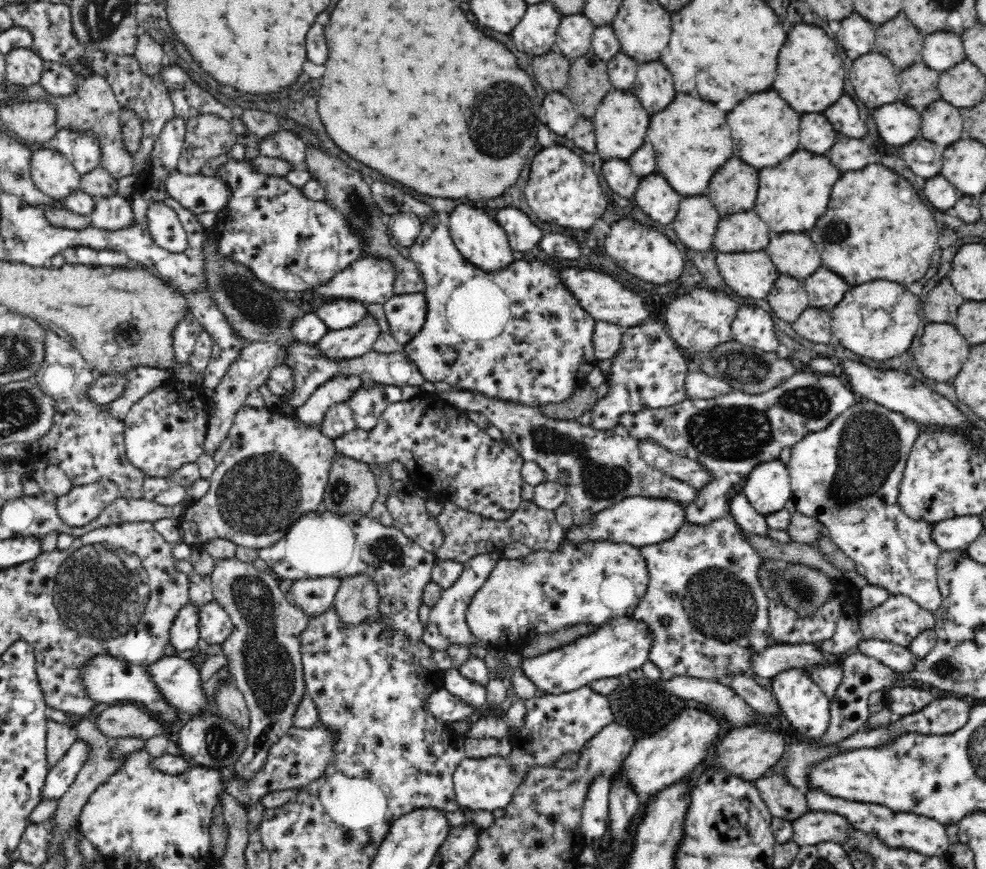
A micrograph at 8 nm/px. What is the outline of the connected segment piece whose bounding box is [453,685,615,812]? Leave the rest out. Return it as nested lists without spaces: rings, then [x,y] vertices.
[[[588,685],[562,694],[539,693],[524,698],[524,704],[526,713],[522,726],[508,735],[512,748],[507,757],[466,757],[456,767],[453,789],[456,802],[463,808],[488,812],[498,808],[504,810],[530,770],[534,770],[534,767],[555,767],[562,755],[568,752],[580,753],[593,736],[615,722],[606,695],[594,692]]]

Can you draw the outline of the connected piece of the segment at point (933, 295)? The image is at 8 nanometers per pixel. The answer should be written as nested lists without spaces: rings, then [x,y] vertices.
[[[942,278],[940,284],[928,292],[924,304],[924,316],[932,322],[952,322],[962,302],[964,299],[956,294],[950,280]]]

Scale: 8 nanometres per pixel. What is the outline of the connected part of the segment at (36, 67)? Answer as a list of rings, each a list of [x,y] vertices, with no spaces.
[[[16,48],[5,55],[6,79],[20,87],[28,88],[41,78],[44,60],[28,48]]]

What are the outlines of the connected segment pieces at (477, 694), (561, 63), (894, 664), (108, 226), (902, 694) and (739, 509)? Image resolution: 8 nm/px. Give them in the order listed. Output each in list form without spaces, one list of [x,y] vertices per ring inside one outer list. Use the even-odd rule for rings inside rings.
[[[456,667],[448,669],[444,673],[443,686],[454,696],[461,698],[464,702],[480,708],[486,701],[486,686],[468,680]]]
[[[555,49],[532,58],[532,72],[536,82],[540,82],[548,93],[564,92],[567,88],[569,62],[566,56]]]
[[[864,639],[859,644],[858,649],[902,674],[911,673],[915,669],[917,662],[922,660],[913,652],[910,652],[908,647],[878,640]]]
[[[112,196],[94,197],[94,210],[90,212],[91,225],[105,230],[120,230],[132,224],[132,207],[128,199]]]
[[[895,686],[886,691],[885,698],[887,708],[899,718],[920,712],[935,699],[935,694],[922,688]]]
[[[744,492],[732,496],[729,500],[729,514],[746,534],[753,533],[765,537],[769,528],[765,522],[765,515],[758,513],[750,505]]]

